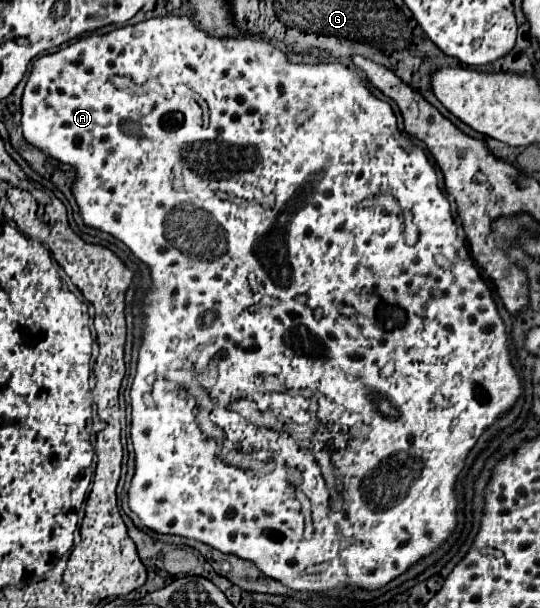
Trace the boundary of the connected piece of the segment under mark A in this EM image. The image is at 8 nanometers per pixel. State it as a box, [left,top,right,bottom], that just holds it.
[21,16,523,592]

